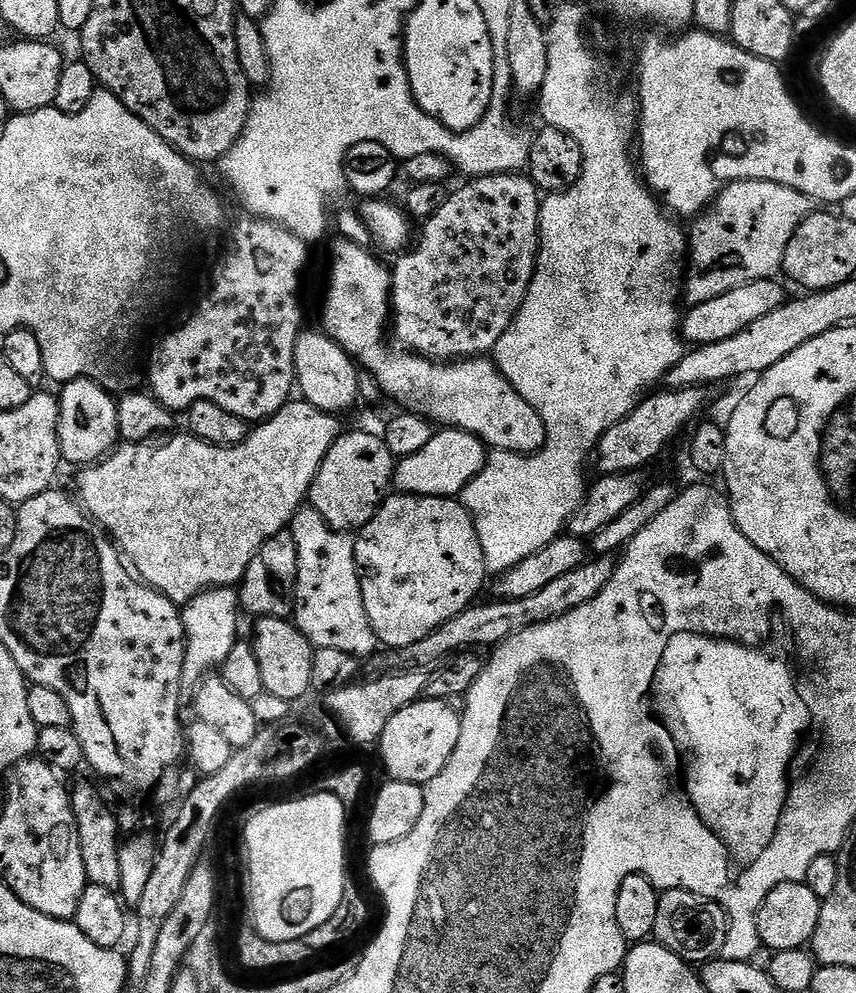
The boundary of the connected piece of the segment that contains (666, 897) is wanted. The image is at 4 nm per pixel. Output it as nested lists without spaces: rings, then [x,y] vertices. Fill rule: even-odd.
[[[670,888],[660,892],[660,901],[658,902],[658,922],[654,933],[655,943],[666,946],[678,958],[687,960],[693,966],[703,966],[709,960],[715,960],[719,957],[722,950],[722,942],[726,942],[728,937],[728,915],[722,911],[717,904],[711,900],[704,900],[698,894],[687,892],[681,888]]]

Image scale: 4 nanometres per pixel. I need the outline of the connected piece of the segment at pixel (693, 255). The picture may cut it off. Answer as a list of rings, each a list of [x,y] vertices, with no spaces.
[[[734,180],[723,185],[710,211],[690,230],[690,251],[682,276],[683,303],[693,308],[738,286],[773,279],[783,267],[786,246],[813,211],[809,196],[778,182]]]

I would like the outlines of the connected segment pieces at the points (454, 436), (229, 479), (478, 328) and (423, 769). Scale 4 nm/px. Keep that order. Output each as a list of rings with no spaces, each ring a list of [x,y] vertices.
[[[444,428],[437,431],[430,438],[430,443],[422,450],[418,450],[418,454],[405,456],[397,463],[394,484],[401,493],[409,496],[456,498],[468,487],[470,481],[484,471],[489,455],[489,449],[474,434],[457,428]]]
[[[293,398],[284,405],[282,410],[278,410],[278,414],[274,414],[271,420],[257,423],[249,431],[244,443],[235,444],[233,448],[207,444],[204,440],[199,440],[191,434],[183,434],[184,436],[176,434],[163,442],[150,444],[124,444],[105,456],[99,464],[85,467],[81,471],[84,473],[80,476],[80,497],[78,496],[78,500],[85,513],[107,533],[113,545],[122,553],[123,559],[134,569],[135,575],[149,588],[163,594],[170,602],[174,602],[177,606],[183,606],[203,592],[211,592],[214,588],[231,588],[239,585],[254,558],[254,554],[258,554],[258,550],[267,540],[274,538],[279,532],[285,531],[291,525],[297,510],[305,507],[308,491],[312,489],[314,478],[322,466],[322,458],[326,458],[330,446],[334,446],[334,442],[342,435],[342,427],[340,428],[340,424],[336,420],[339,419],[333,413],[318,410],[303,398]]]
[[[509,174],[478,176],[464,183],[468,184],[453,191],[438,214],[423,221],[420,241],[390,268],[391,335],[396,335],[395,343],[401,349],[433,362],[484,358],[495,349],[526,298],[540,253],[542,193],[532,179]]]
[[[421,698],[391,718],[378,743],[389,779],[426,786],[441,773],[461,734],[461,715],[453,708],[449,701]]]

